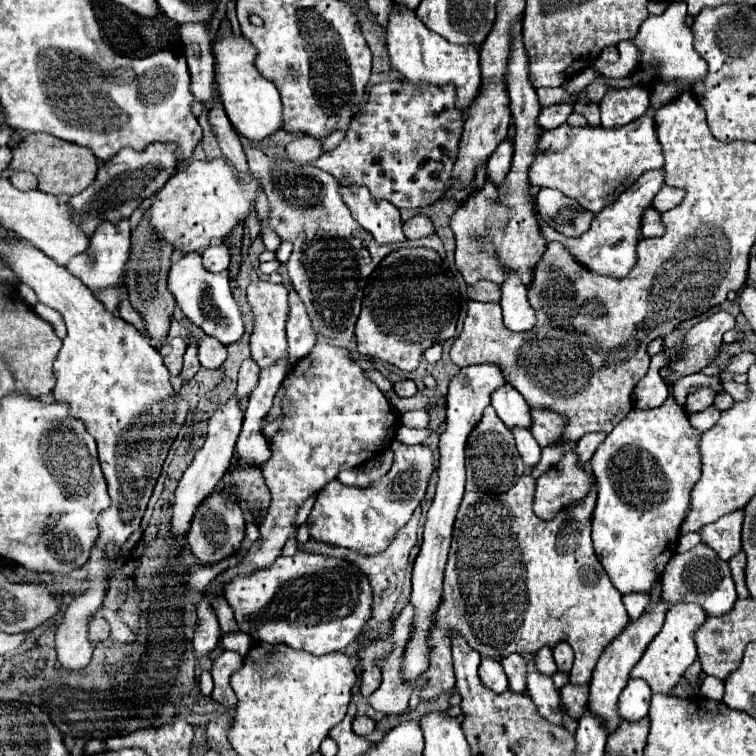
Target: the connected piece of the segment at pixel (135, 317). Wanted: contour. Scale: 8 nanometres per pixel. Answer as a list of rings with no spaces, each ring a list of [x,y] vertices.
[[[127,298],[121,300],[118,307],[118,314],[123,320],[137,328],[144,336],[147,336],[147,334],[145,334],[145,323],[142,316],[133,309]]]

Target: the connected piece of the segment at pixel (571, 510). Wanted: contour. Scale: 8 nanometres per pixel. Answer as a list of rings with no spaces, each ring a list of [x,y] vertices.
[[[491,406],[485,408],[483,420],[477,424],[475,432],[471,432],[465,456],[465,488],[483,492],[465,492],[455,518],[453,542],[443,578],[441,608],[439,614],[435,614],[435,626],[429,636],[431,666],[419,680],[401,684],[399,664],[411,628],[411,606],[407,604],[393,620],[389,636],[391,652],[379,662],[379,668],[383,668],[381,688],[369,698],[369,704],[381,714],[403,714],[409,696],[417,686],[425,686],[421,692],[423,700],[433,700],[455,686],[449,640],[455,632],[463,634],[479,654],[497,660],[511,652],[523,654],[525,650],[539,650],[545,644],[553,646],[555,642],[565,640],[575,650],[571,684],[585,686],[589,684],[603,650],[629,624],[621,600],[623,596],[611,584],[591,544],[591,516],[597,500],[595,484],[591,484],[591,490],[579,504],[559,510],[551,520],[535,516],[531,508],[535,478],[523,474],[523,460],[515,448],[515,440]]]

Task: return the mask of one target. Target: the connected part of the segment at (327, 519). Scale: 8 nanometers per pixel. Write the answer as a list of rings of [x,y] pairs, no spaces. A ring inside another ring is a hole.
[[[393,442],[391,450],[395,452],[391,472],[371,488],[349,488],[339,480],[333,480],[327,488],[323,488],[323,492],[317,494],[313,512],[309,514],[311,538],[335,546],[355,548],[361,554],[375,554],[391,542],[391,536],[395,536],[395,532],[411,518],[413,510],[423,500],[427,484],[435,472],[433,452],[427,444],[405,446]]]

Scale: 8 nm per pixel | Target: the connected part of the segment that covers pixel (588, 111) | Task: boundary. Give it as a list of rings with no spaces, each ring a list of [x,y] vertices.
[[[577,104],[577,106],[575,106],[575,112],[583,114],[589,126],[601,126],[599,106],[595,106],[595,104]]]

